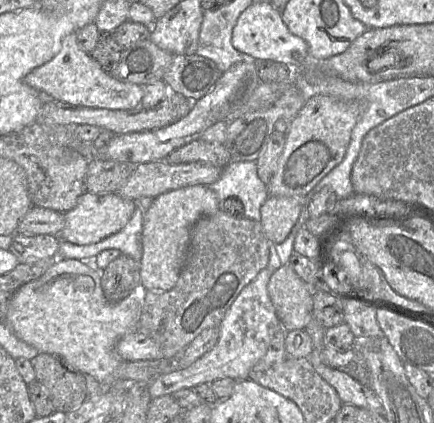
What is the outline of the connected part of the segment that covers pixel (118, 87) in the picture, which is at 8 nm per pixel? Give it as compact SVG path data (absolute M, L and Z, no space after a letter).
M75 32L66 35L59 52L51 60L28 73L24 82L38 92L46 92L54 100L80 107L134 109L140 105L143 97L143 86L116 80L109 72L104 71L89 53L83 51L78 46Z

